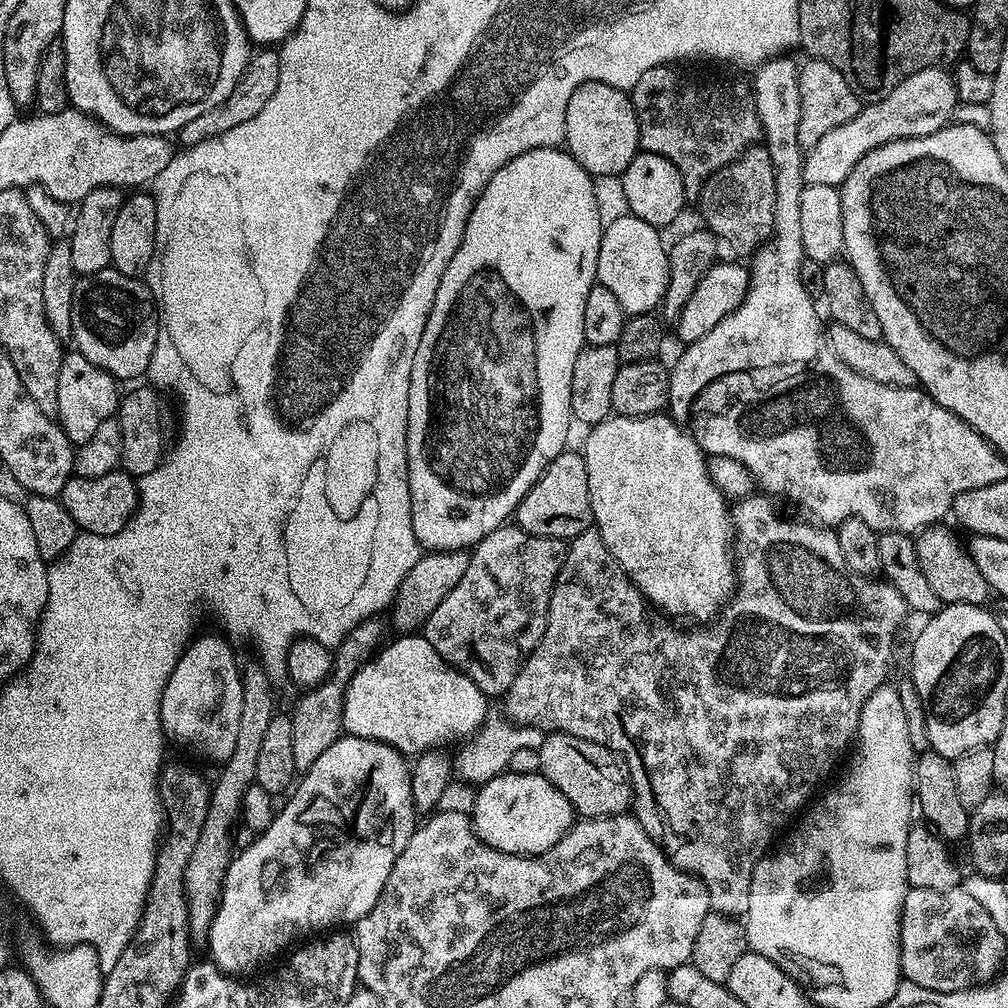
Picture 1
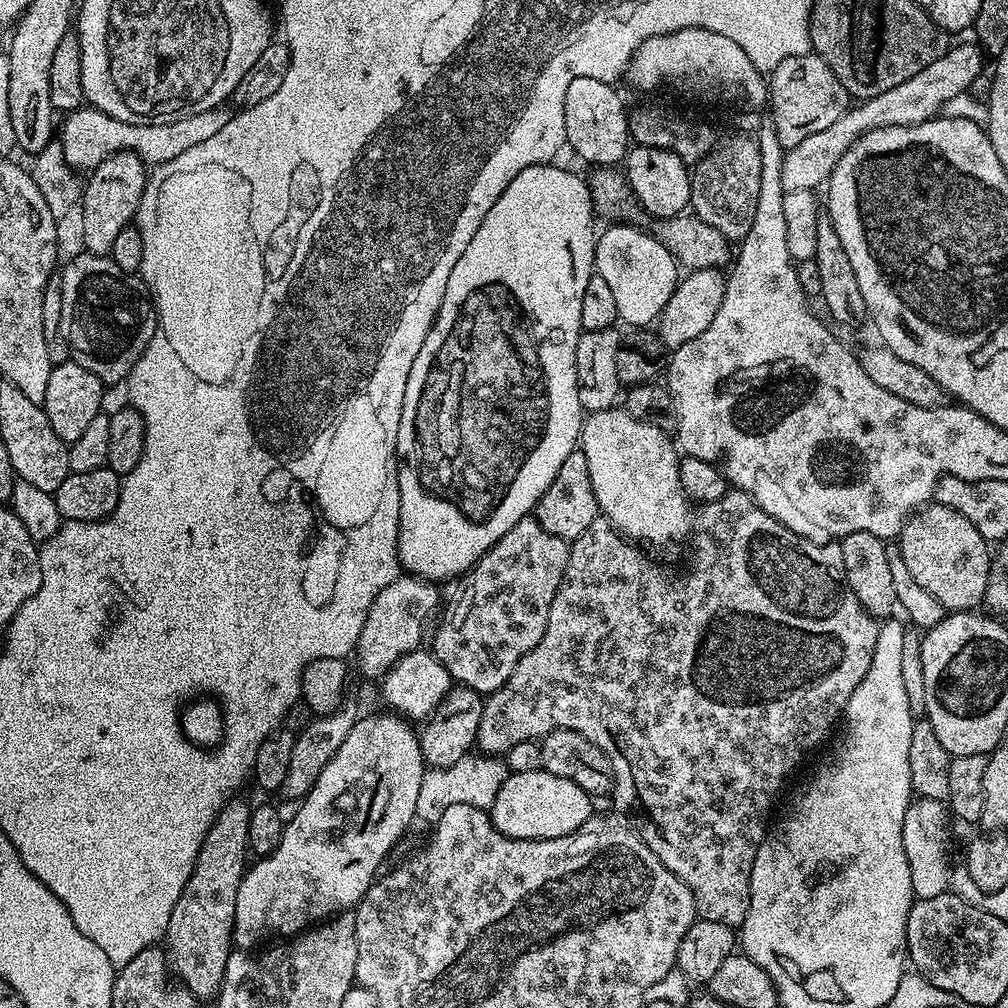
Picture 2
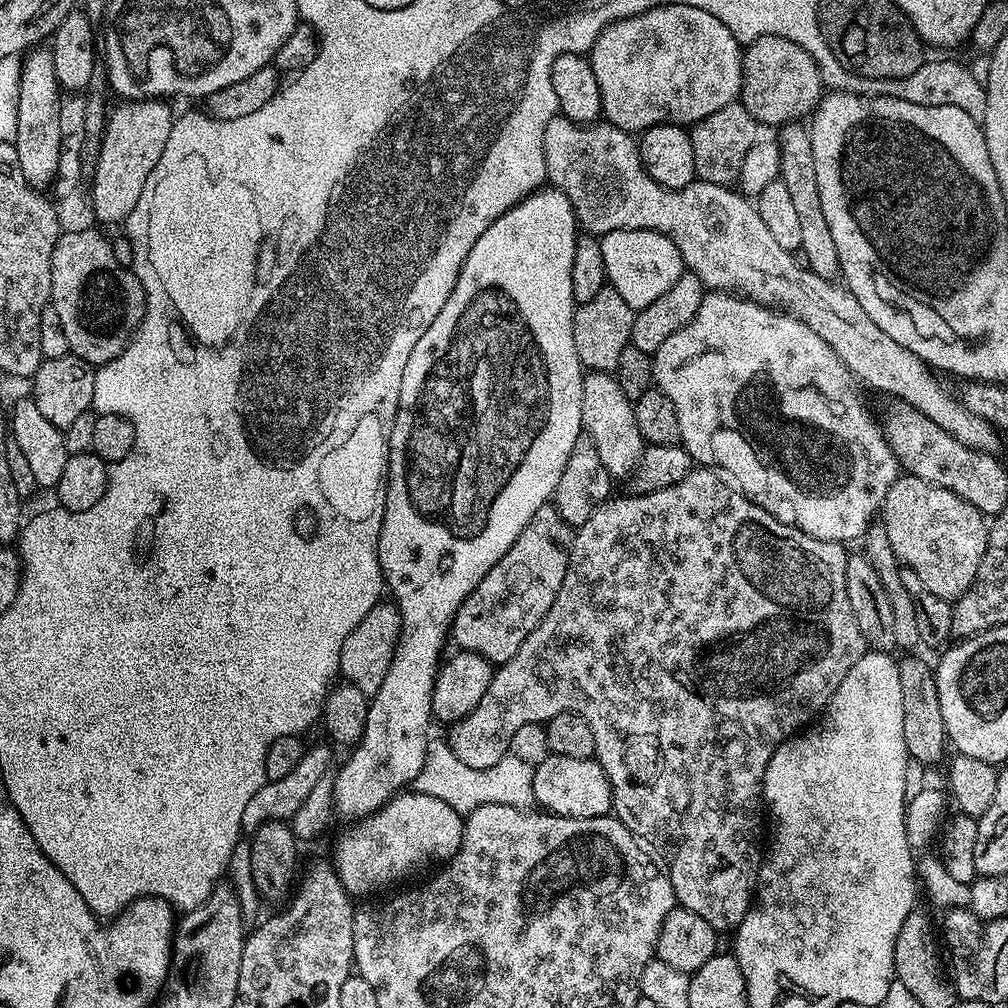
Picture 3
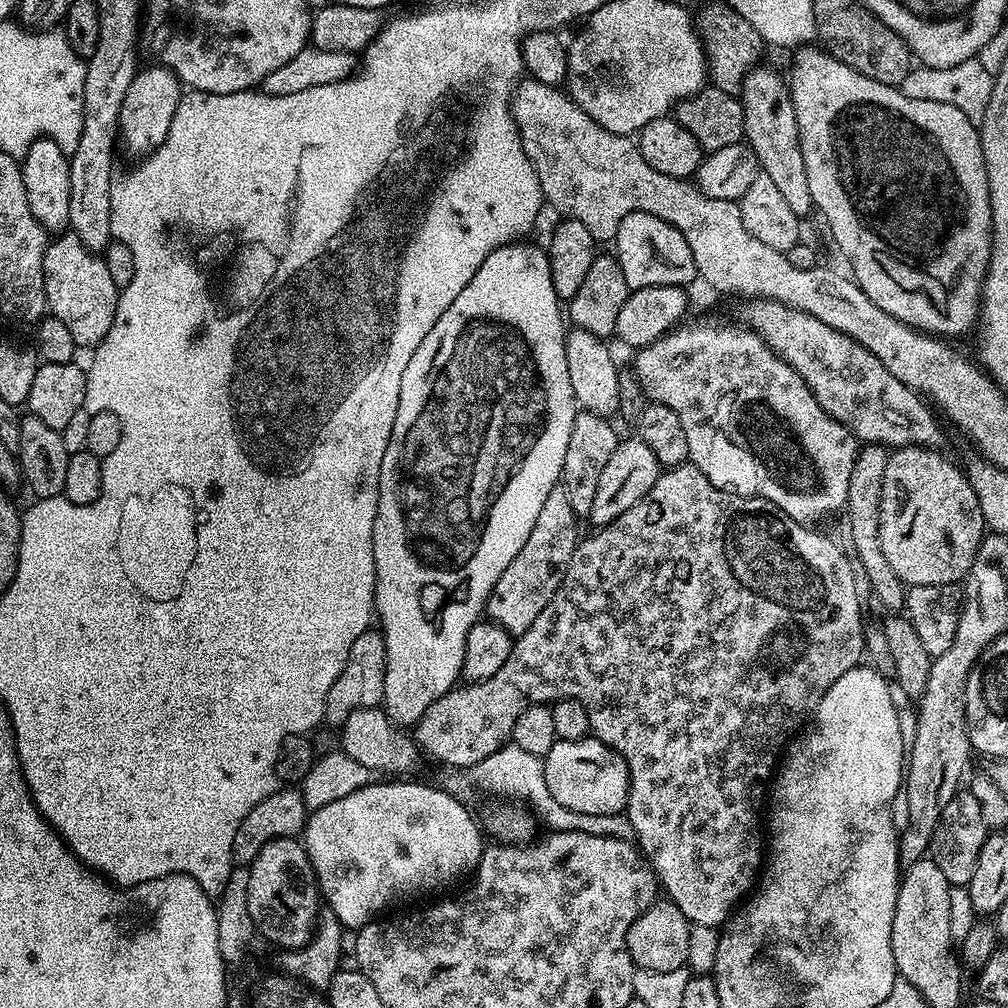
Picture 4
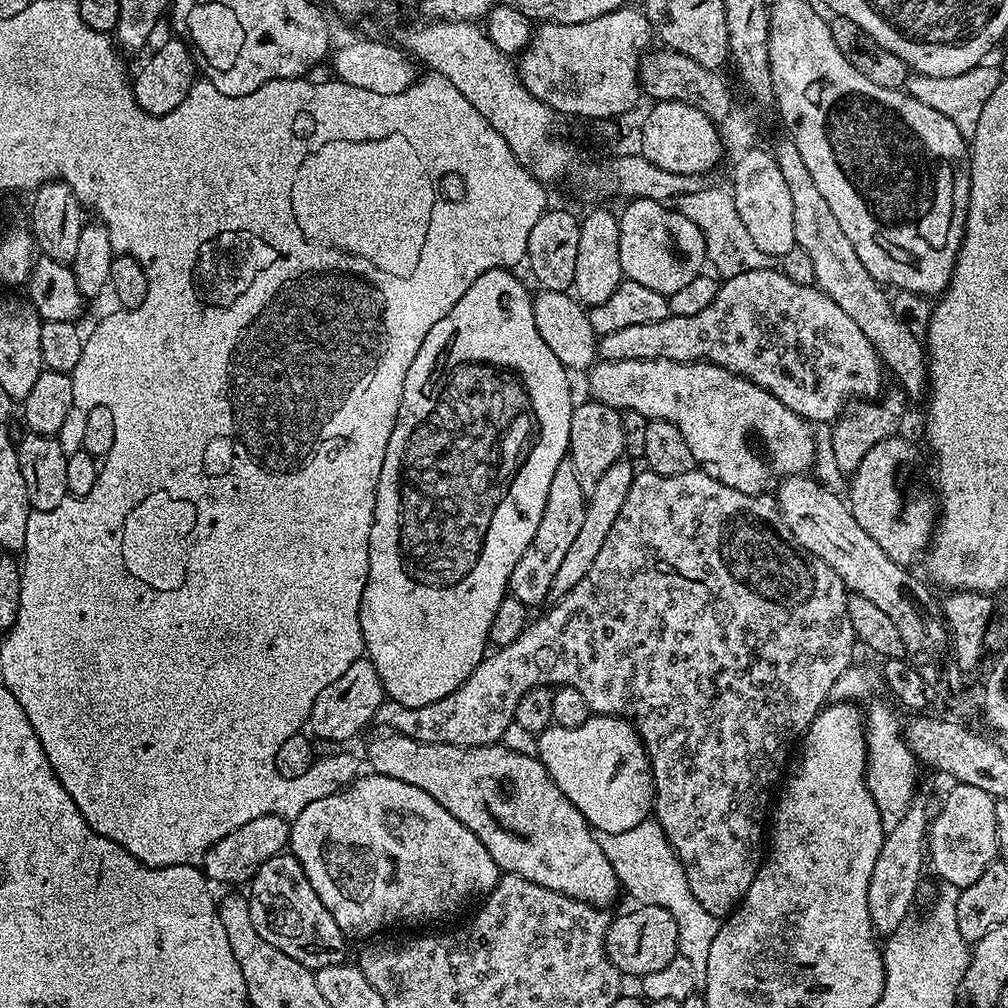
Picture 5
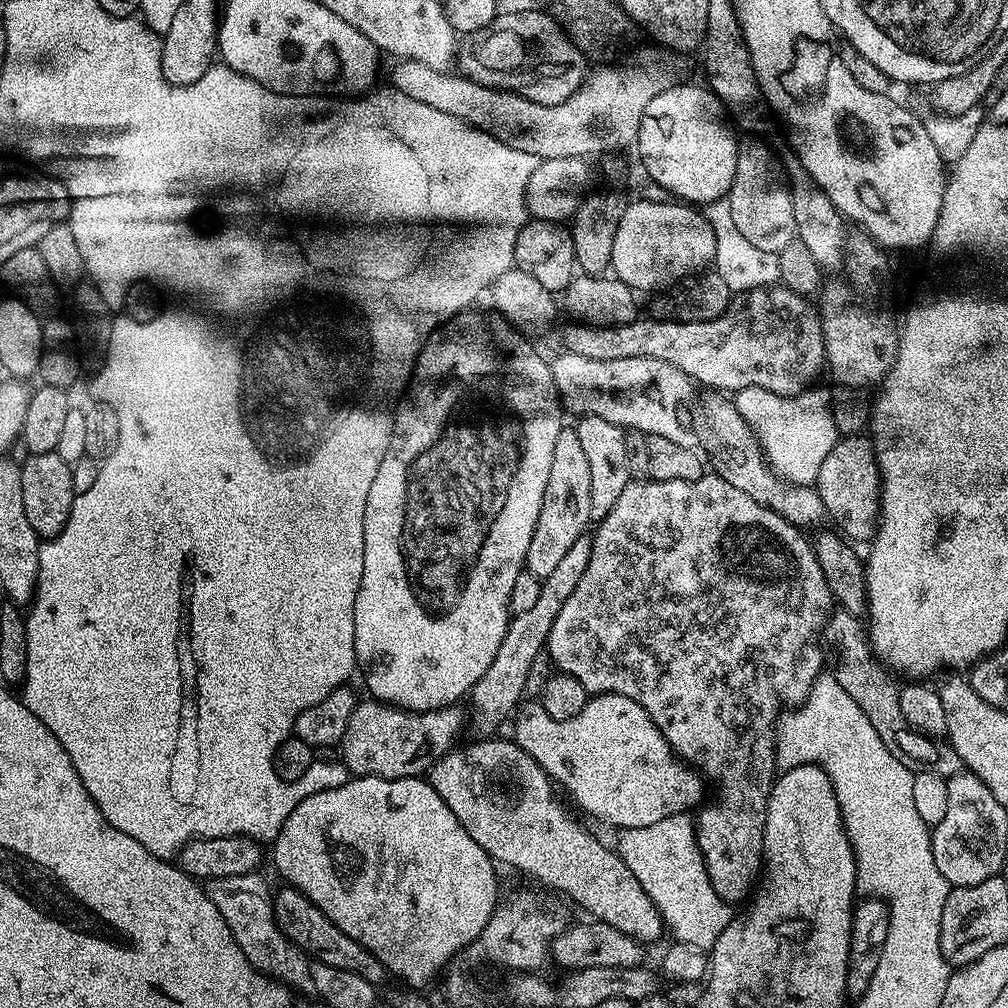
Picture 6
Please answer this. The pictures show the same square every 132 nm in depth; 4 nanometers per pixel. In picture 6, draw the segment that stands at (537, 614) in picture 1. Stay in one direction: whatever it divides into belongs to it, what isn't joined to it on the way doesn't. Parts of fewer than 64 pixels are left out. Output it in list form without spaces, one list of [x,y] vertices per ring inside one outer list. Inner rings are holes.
[[[564,426],[561,427],[560,433],[558,434],[558,442],[554,442],[554,462],[550,465],[550,482],[546,482],[546,494],[542,498],[542,510],[538,510],[538,522],[534,526],[534,538],[530,538],[530,550],[526,550],[526,558],[524,559],[526,571],[530,574],[534,574],[540,581],[547,578],[547,576],[559,565],[560,559],[570,551],[570,546],[574,546],[576,539],[589,531],[592,523],[593,518],[590,514],[590,461],[586,459],[586,450],[582,450],[582,445],[575,427]]]

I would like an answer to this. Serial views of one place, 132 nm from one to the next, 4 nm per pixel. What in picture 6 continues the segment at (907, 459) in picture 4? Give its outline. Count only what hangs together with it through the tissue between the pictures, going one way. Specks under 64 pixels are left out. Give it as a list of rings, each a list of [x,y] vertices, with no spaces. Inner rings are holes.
[[[848,434],[837,439],[834,450],[830,450],[822,466],[818,466],[814,487],[818,498],[822,498],[827,519],[832,519],[849,541],[871,541],[880,518],[880,467],[873,441],[867,435]]]

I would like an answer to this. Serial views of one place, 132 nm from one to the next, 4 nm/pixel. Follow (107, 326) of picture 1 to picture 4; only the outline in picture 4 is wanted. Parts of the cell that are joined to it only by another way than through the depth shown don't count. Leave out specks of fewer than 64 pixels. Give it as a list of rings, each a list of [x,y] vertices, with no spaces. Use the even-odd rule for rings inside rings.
[[[69,230],[49,243],[42,258],[42,274],[47,311],[66,322],[76,345],[81,349],[91,349],[104,341],[116,317],[121,289],[116,287],[114,278],[110,278],[103,255],[90,251],[76,233]]]

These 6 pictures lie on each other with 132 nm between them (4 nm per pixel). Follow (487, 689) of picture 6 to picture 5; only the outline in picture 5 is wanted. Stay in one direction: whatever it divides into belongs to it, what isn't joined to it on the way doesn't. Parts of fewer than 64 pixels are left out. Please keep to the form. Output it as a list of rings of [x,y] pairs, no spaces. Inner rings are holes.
[[[620,459],[602,474],[598,480],[598,486],[592,492],[587,493],[586,518],[582,518],[582,526],[578,530],[578,535],[574,538],[574,543],[570,545],[570,551],[564,555],[560,569],[554,573],[554,582],[550,585],[548,600],[555,602],[564,597],[582,578],[586,578],[590,566],[594,566],[594,558],[598,558],[598,550],[602,550],[602,545],[606,543],[606,534],[610,534],[610,526],[618,518],[618,510],[622,510],[622,502],[626,502],[626,494],[630,494],[630,486],[634,475],[634,468],[627,464],[627,459]]]

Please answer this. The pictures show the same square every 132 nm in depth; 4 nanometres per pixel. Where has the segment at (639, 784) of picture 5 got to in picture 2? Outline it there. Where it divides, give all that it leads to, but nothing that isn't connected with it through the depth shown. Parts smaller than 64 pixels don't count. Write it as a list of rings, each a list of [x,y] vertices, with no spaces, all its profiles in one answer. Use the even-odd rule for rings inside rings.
[[[539,770],[513,772],[502,782],[490,809],[492,825],[515,840],[558,838],[578,830],[594,814],[593,797],[581,781]]]

